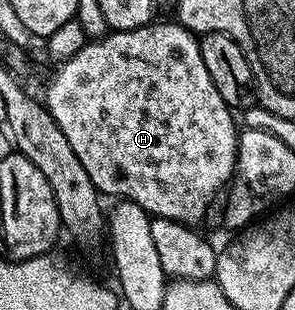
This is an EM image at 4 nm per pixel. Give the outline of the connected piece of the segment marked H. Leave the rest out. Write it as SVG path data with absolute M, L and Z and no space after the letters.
M151 23L139 29L120 29L106 33L101 39L91 40L72 59L61 62L54 73L54 78L45 86L44 104L47 111L56 119L60 131L64 131L72 151L76 151L76 159L88 171L88 179L98 188L99 194L106 193L113 199L125 199L136 203L145 213L154 217L167 217L169 220L181 223L194 223L201 215L202 209L198 205L206 205L218 193L218 188L225 186L234 176L234 164L238 158L239 126L236 124L235 114L220 99L220 91L216 91L216 83L212 83L212 75L208 75L208 67L204 67L204 59L200 55L199 38L183 25L158 25Z

